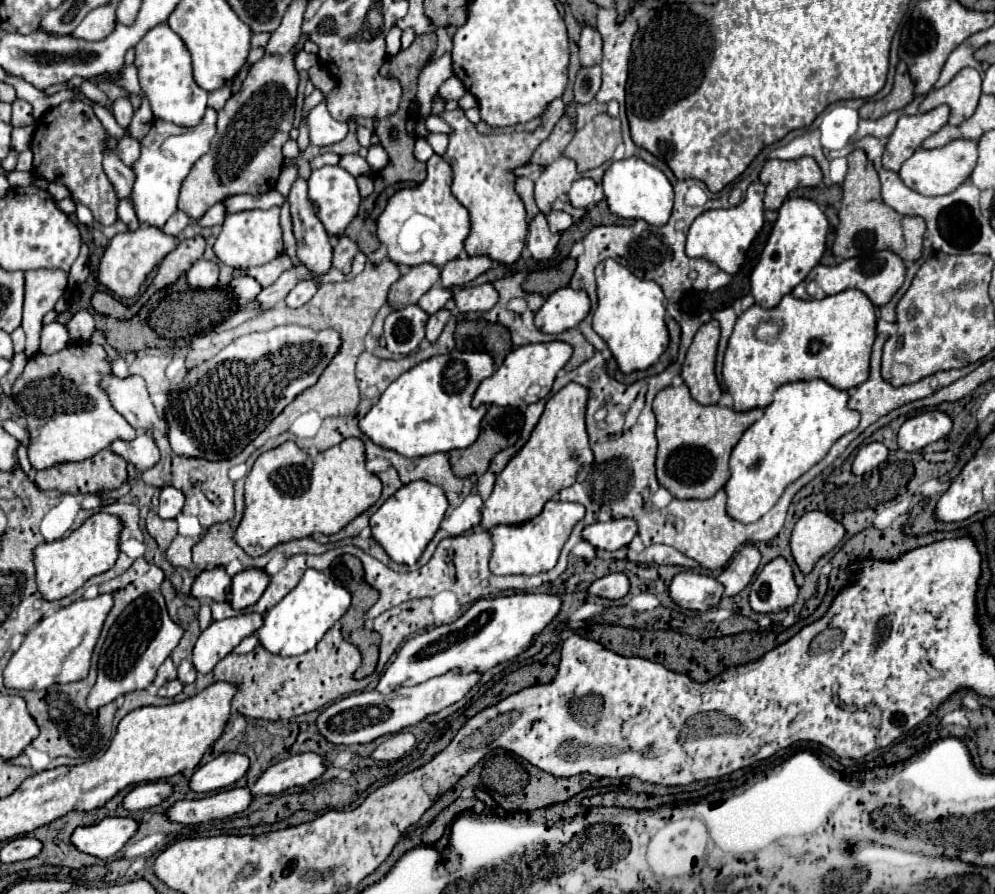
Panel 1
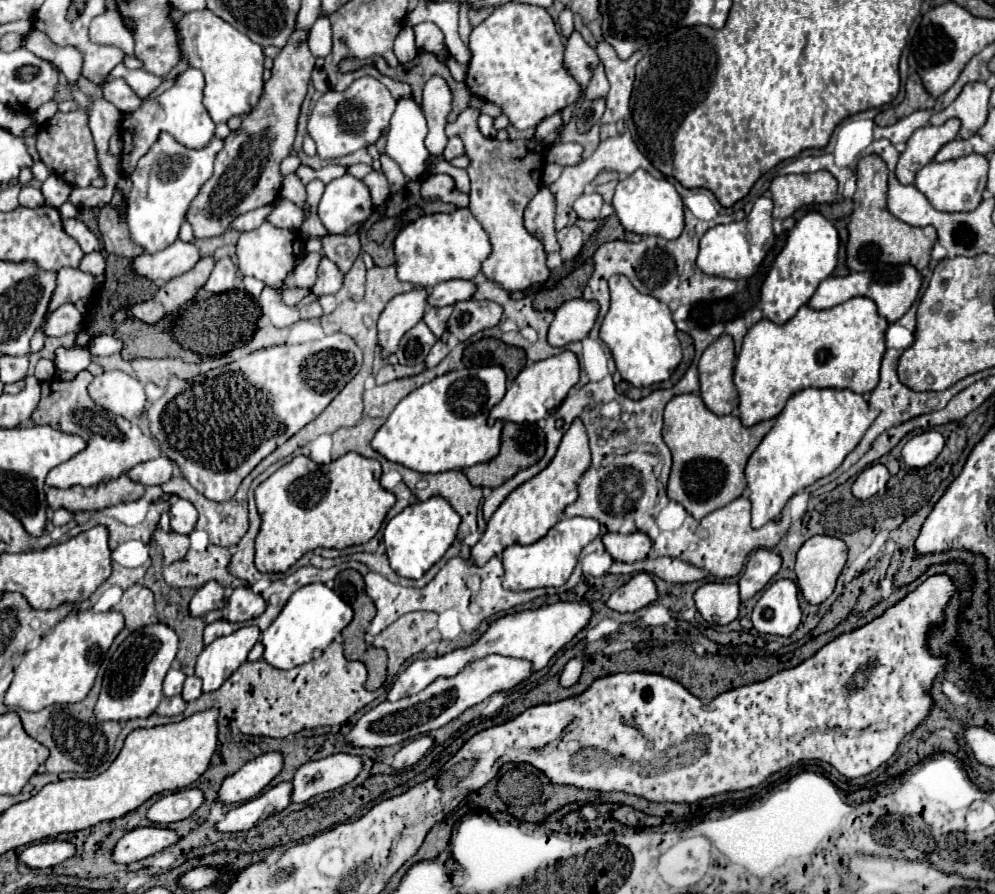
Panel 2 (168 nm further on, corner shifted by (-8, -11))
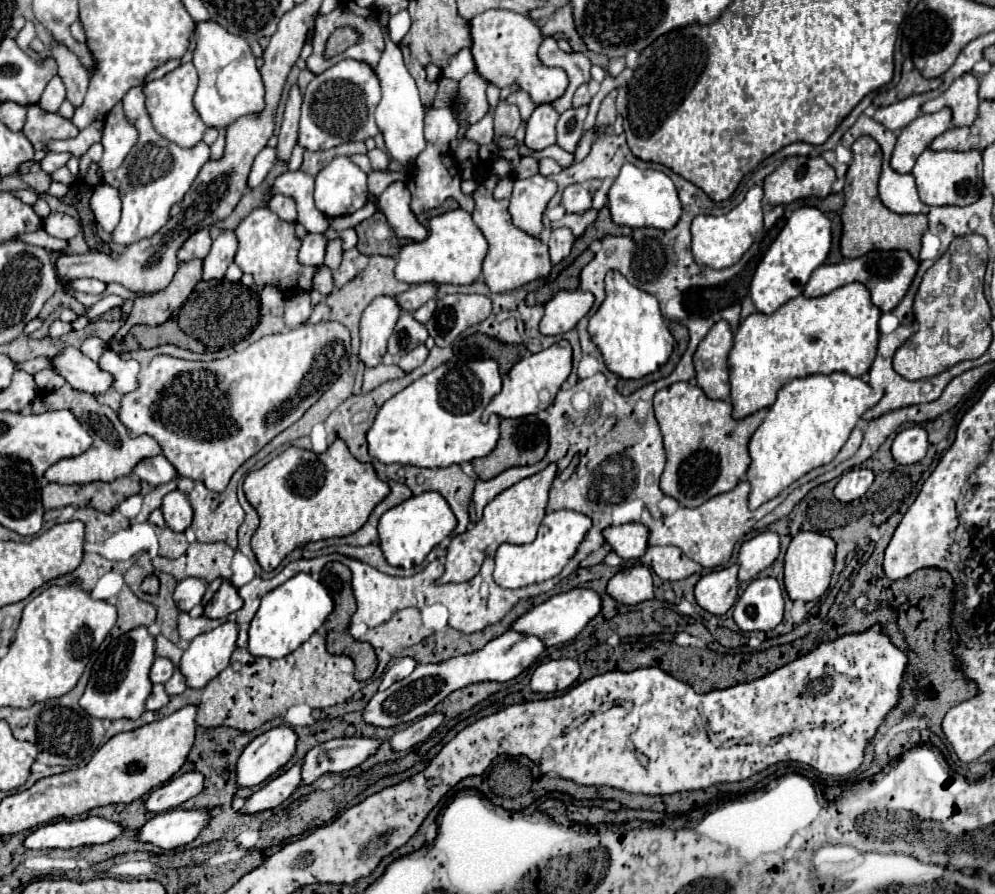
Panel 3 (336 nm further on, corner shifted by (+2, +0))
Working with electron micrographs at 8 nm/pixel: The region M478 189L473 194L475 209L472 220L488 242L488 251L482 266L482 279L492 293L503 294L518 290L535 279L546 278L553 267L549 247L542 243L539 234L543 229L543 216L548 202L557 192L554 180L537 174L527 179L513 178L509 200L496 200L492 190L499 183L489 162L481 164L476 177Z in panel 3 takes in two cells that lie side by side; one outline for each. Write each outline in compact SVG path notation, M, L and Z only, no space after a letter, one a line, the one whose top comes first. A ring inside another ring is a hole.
M489 162L479 166L476 180L479 186L473 194L475 209L471 217L489 246L482 266L482 279L487 287L492 293L503 294L518 290L535 279L548 277L553 267L548 245L542 243L539 237L533 237L514 225L509 213L509 200L496 200L492 197L492 190L499 179L491 170Z
M540 174L527 179L513 178L512 196L509 199L511 221L529 235L539 237L546 206L556 192L554 180Z

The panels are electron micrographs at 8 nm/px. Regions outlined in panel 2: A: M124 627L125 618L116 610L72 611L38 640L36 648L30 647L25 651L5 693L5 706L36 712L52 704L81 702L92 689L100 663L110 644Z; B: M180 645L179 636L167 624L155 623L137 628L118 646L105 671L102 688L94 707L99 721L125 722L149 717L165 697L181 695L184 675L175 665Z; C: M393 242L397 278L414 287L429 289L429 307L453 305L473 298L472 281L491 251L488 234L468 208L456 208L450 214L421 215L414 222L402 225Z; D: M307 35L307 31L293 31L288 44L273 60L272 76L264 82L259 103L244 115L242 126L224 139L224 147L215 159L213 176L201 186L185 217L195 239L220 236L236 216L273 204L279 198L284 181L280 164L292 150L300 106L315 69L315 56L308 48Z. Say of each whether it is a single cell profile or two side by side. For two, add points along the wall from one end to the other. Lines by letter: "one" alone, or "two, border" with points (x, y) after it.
A: one
B: two, border (175, 665), (166, 672), (163, 678), (162, 692), (164, 697)
C: two, border (472, 280), (462, 278), (446, 279), (436, 283), (429, 289)
D: one

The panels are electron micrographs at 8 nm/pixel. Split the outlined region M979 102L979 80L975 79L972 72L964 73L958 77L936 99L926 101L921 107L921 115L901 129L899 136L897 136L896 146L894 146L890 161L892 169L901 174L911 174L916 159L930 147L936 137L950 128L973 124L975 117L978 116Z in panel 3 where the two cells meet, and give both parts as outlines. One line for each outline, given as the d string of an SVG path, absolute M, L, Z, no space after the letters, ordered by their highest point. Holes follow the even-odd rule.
M972 72L958 77L950 87L936 99L926 101L921 107L923 114L936 113L943 108L952 110L952 124L955 127L970 126L978 116L979 80Z
M950 108L931 114L921 113L897 136L890 161L892 169L901 174L911 174L920 154L930 147L936 137L950 128L953 128Z

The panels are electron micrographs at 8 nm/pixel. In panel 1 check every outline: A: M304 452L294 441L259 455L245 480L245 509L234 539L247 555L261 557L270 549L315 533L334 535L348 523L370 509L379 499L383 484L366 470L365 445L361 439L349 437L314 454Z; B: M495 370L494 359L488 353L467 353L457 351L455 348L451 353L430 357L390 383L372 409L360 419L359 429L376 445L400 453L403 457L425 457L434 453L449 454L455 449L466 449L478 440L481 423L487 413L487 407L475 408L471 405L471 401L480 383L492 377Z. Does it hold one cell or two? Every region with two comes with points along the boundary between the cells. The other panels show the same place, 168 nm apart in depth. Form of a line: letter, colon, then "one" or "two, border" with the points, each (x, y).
A: one
B: one

